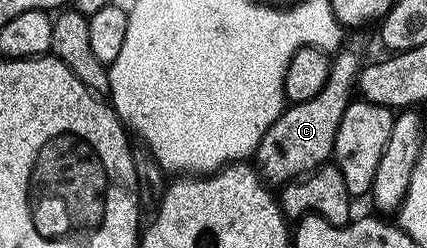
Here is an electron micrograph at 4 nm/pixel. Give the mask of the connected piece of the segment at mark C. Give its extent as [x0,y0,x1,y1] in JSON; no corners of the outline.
[256,46,364,186]

